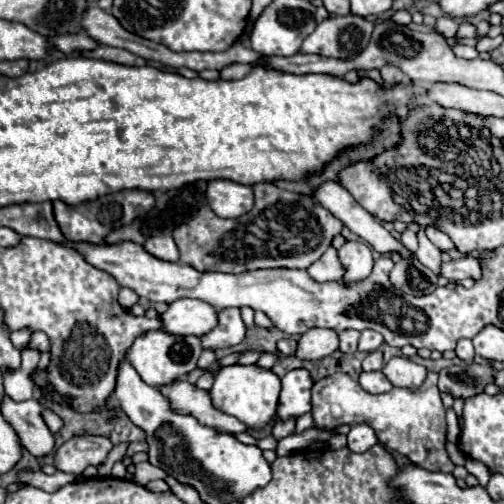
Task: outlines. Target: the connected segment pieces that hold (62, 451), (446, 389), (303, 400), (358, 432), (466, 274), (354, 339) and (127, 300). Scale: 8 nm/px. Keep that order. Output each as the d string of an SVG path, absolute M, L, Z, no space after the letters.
M94 435L72 437L54 451L56 469L78 475L88 465L100 465L112 451L112 447L114 447L112 441L104 437L94 437Z
M470 363L470 365L454 365L454 367L446 367L440 373L440 381L438 387L442 393L450 393L454 399L462 399L466 401L472 395L480 395L484 393L486 385L494 383L494 369L490 363L478 365L478 363Z
M292 369L282 377L282 393L278 401L278 419L300 417L312 409L312 373L308 369Z
M358 423L358 425L352 425L350 427L350 433L348 433L348 449L350 451L364 453L370 447L374 447L376 443L378 443L376 433L366 423Z
M472 255L454 259L454 261L442 265L442 277L452 279L452 281L462 281L462 279L478 281L480 275L482 275L482 263Z
M340 331L338 337L340 337L340 351L342 353L356 353L360 331Z
M120 289L120 295L118 295L118 303L124 307L124 309L132 309L136 303L140 301L140 297L132 291L132 289Z

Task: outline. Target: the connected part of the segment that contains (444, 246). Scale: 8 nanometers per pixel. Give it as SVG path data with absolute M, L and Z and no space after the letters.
M426 227L426 237L428 237L440 251L450 251L450 249L454 249L452 239L450 239L446 233L442 233L440 229L436 229L436 227Z

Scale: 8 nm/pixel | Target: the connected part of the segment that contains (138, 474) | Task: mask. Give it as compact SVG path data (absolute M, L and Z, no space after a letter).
M144 461L144 463L138 463L136 465L134 475L132 475L132 481L136 481L138 485L148 485L150 481L162 479L162 477L166 477L166 473L162 469L158 469L158 467L150 465L148 461Z

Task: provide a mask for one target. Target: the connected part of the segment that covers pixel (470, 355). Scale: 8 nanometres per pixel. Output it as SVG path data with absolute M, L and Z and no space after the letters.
M460 339L458 347L456 347L456 355L464 361L472 361L474 359L474 345L470 339Z

